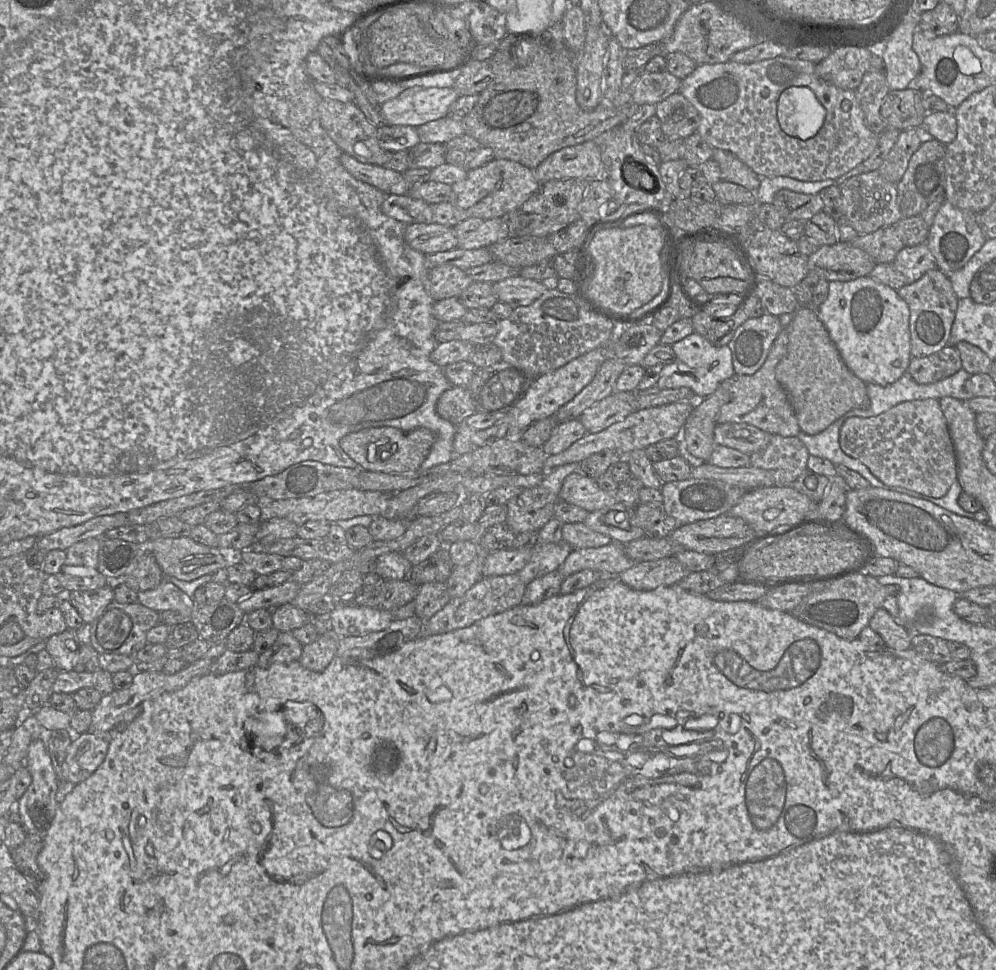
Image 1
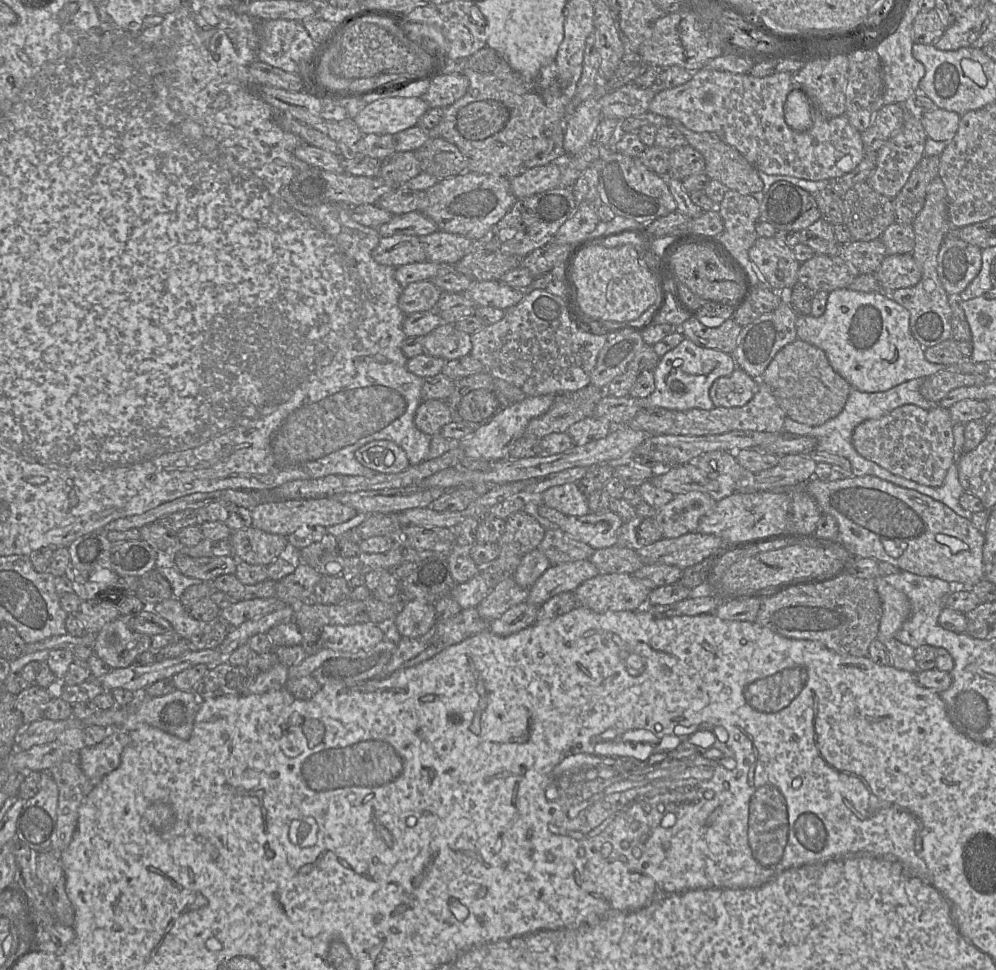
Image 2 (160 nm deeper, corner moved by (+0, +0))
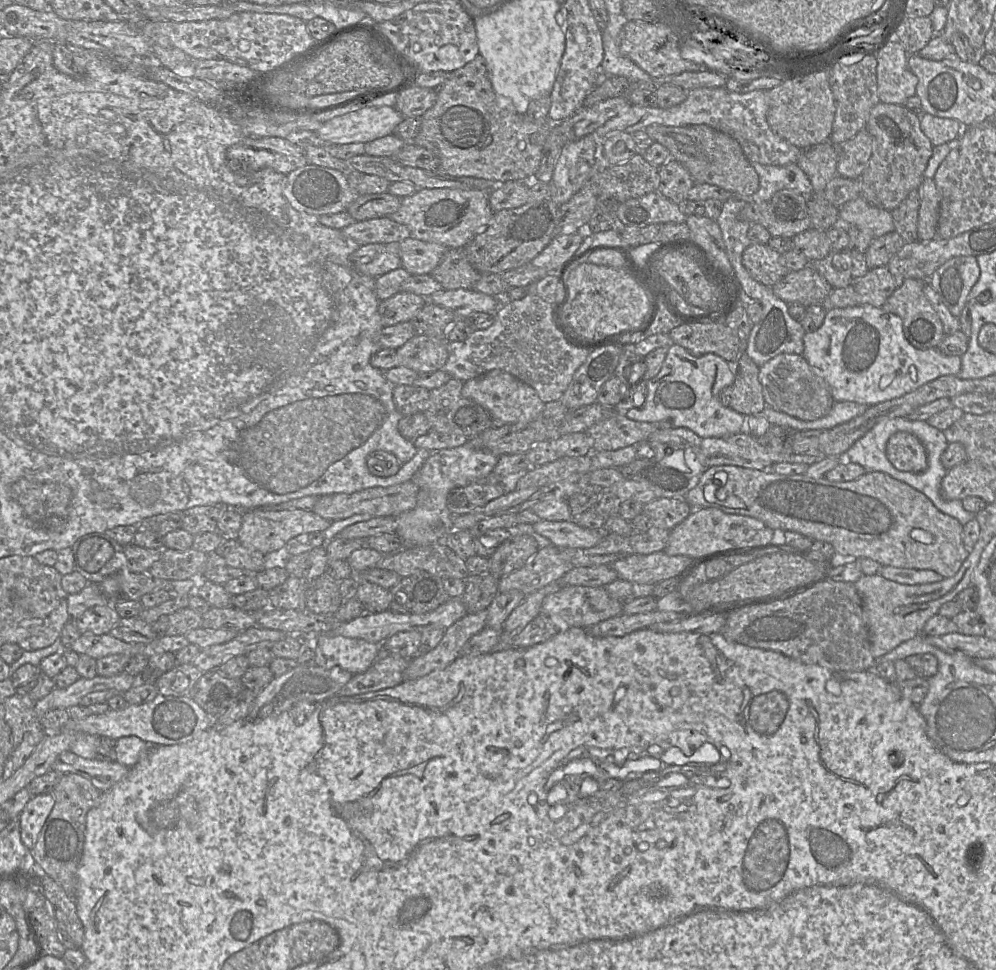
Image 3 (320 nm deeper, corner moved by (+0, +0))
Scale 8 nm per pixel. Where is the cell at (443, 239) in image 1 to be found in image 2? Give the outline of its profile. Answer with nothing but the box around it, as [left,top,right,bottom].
[372,235,427,267]

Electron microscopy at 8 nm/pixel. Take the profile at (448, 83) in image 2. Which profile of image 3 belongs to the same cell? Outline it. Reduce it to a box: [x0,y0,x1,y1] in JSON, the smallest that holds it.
[395,85,437,118]

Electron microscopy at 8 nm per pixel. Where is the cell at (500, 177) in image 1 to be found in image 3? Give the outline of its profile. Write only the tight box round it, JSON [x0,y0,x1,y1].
[390,188,494,249]

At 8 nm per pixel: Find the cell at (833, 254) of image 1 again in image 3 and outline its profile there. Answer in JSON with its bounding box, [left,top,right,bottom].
[771,265,833,307]

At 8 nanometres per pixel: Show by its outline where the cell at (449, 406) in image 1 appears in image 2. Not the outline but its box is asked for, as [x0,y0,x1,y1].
[414,399,452,437]

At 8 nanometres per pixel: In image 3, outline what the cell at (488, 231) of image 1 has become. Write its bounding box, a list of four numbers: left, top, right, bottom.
[400,238,448,276]

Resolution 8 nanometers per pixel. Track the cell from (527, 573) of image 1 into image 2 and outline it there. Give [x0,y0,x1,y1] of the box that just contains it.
[476,576,529,622]

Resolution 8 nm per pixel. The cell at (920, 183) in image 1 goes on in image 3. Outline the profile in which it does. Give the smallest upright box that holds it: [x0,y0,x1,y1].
[891,190,920,243]

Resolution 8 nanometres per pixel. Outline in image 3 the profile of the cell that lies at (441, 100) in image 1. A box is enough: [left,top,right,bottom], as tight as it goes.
[318,106,404,144]

